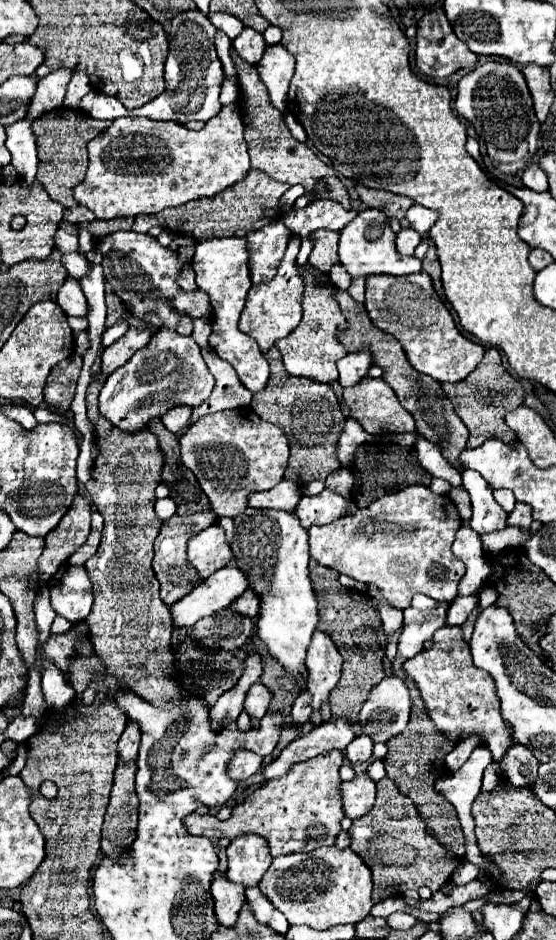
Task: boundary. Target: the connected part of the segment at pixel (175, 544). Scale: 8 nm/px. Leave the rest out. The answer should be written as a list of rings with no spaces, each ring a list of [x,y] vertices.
[[[212,510],[198,512],[198,514],[188,514],[188,516],[174,514],[172,518],[164,520],[164,524],[160,528],[160,534],[158,534],[156,542],[154,542],[154,562],[152,562],[152,568],[154,568],[156,578],[160,582],[160,598],[168,606],[172,606],[180,598],[184,598],[188,592],[192,592],[200,584],[198,574],[192,570],[192,566],[188,564],[188,558],[186,558],[186,542],[194,534],[198,534],[204,528],[212,526],[214,522],[216,522],[216,514]]]

